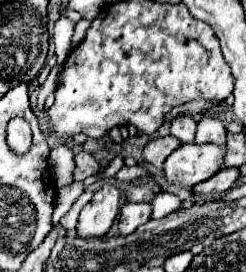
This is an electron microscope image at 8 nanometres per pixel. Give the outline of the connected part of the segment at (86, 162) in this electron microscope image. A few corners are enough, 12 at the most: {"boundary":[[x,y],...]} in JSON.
{"boundary":[[78,151],[74,161],[74,181],[84,181],[100,169],[86,151]]}

